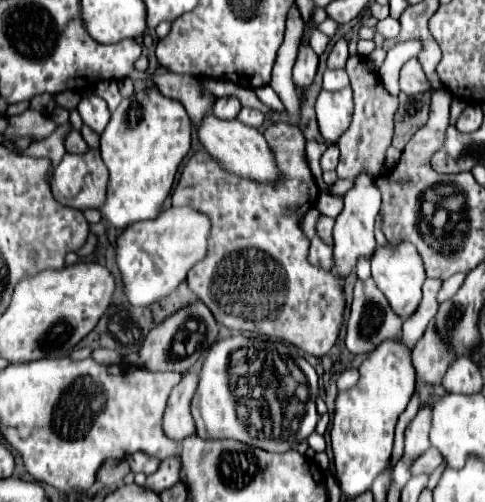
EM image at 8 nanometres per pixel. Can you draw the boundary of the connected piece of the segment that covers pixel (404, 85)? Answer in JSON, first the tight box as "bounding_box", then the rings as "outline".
{"bounding_box":[400,58,432,96],"outline":[[[410,58],[402,70],[400,70],[400,90],[408,96],[414,96],[414,94],[422,94],[422,92],[428,92],[432,90],[418,58]]]}

